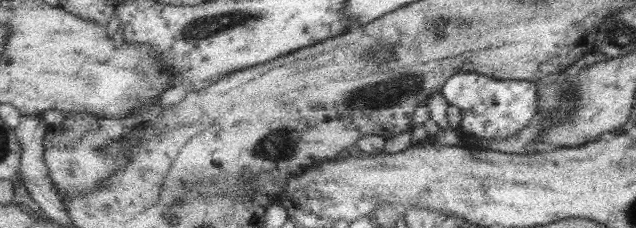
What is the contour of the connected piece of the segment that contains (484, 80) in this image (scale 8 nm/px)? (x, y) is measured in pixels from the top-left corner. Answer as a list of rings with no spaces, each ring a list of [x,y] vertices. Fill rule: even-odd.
[[[458,73],[445,82],[442,94],[461,114],[458,134],[463,136],[462,147],[474,149],[480,140],[502,140],[519,133],[532,117],[537,116],[536,83],[526,80],[498,80],[481,73]]]

